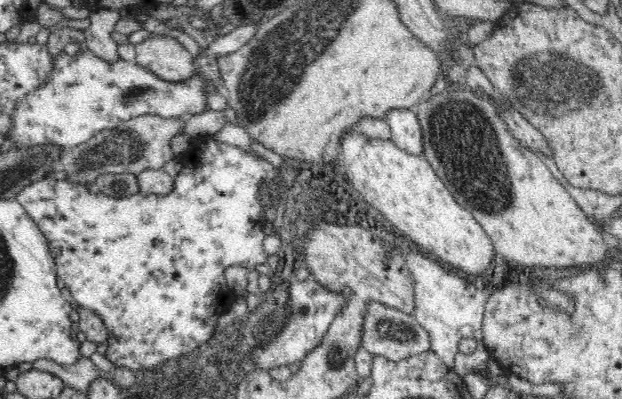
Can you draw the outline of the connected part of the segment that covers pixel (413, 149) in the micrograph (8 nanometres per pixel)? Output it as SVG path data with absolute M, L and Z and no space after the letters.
M395 109L387 112L384 120L390 127L392 142L404 152L423 155L421 125L413 109Z

